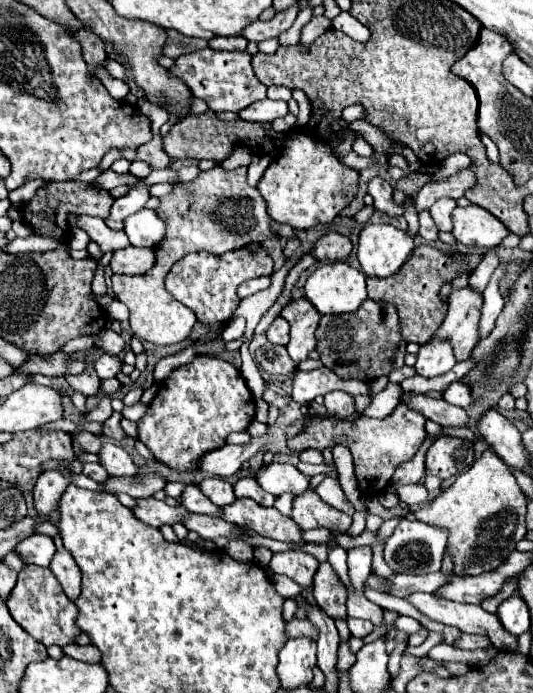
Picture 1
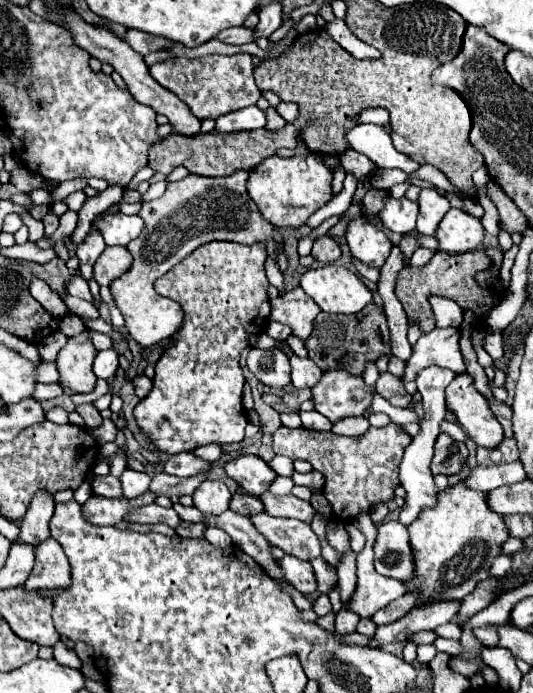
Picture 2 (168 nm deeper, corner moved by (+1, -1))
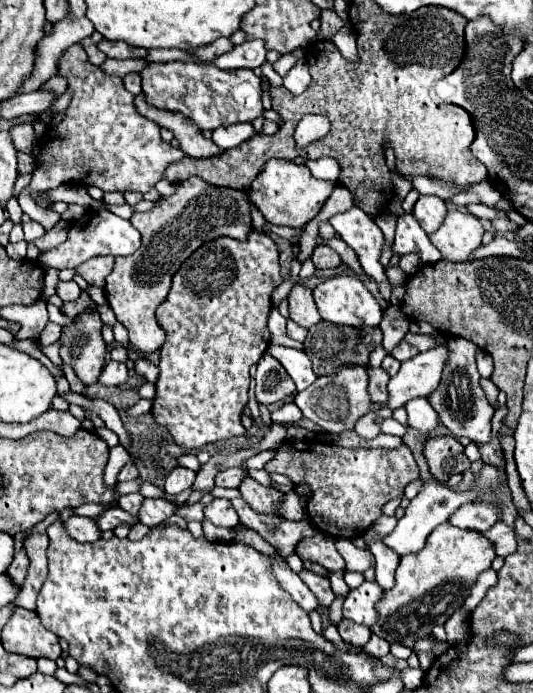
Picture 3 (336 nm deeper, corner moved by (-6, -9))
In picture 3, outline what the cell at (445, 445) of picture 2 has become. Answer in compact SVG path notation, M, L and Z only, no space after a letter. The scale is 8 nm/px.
M429 437L423 443L423 457L439 483L447 483L451 475L465 473L471 467L463 453L463 445L453 437Z

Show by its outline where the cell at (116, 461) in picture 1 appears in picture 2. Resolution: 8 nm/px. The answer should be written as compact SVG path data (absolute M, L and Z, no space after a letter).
M124 469L124 473L120 475L120 481L122 481L122 491L124 495L128 497L136 497L136 495L142 495L146 489L148 489L148 483L150 483L150 475L148 473L142 473L142 471L134 471L134 469Z

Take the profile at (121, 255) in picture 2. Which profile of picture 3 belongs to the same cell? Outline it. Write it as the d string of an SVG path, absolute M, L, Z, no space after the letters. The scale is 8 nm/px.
M107 255L107 257L95 257L89 259L87 263L81 263L79 267L75 267L75 273L81 275L89 285L103 287L107 275L111 273L111 267L113 267L113 257Z

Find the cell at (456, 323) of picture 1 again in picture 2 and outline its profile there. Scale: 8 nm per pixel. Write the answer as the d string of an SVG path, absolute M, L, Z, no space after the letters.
M436 327L434 331L422 335L414 345L412 359L406 361L404 381L416 379L418 371L430 367L432 363L448 367L454 373L464 373L466 365L458 339L460 339L460 329L456 327L444 327L444 329Z

